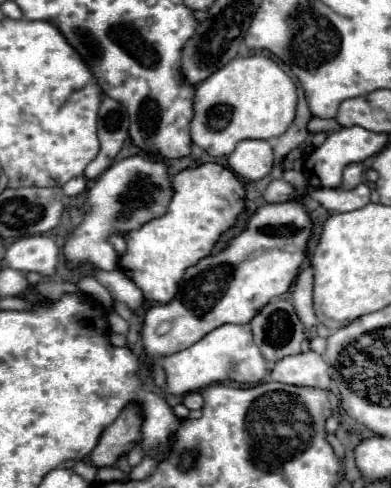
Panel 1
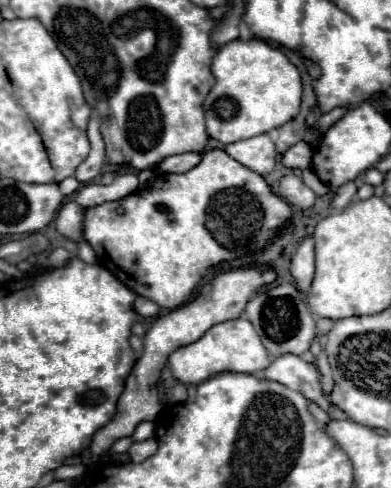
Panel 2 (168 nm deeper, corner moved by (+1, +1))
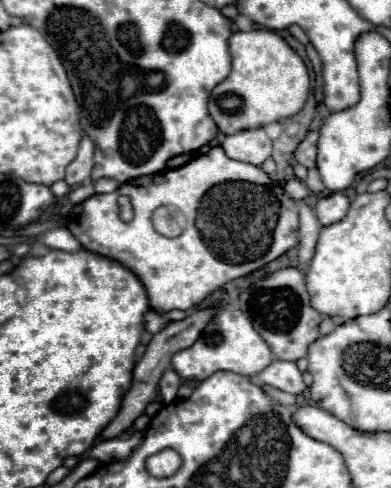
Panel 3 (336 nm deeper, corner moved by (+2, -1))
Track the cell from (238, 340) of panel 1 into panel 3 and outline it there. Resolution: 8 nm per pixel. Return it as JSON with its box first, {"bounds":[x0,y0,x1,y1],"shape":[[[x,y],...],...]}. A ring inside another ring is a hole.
{"bounds":[172,310,274,380],"shape":[[[220,310],[204,328],[204,334],[186,350],[172,356],[174,370],[186,380],[204,380],[218,370],[230,370],[242,376],[256,376],[274,360],[270,346],[254,330],[250,318],[242,310]]]}

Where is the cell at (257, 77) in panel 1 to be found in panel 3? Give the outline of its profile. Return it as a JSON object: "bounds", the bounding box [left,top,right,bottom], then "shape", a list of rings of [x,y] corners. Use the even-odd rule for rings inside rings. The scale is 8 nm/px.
{"bounds":[210,30,310,134],"shape":[[[272,30],[234,32],[230,36],[232,70],[210,94],[210,114],[222,134],[266,126],[298,114],[310,92],[310,76],[304,60],[288,42]]]}

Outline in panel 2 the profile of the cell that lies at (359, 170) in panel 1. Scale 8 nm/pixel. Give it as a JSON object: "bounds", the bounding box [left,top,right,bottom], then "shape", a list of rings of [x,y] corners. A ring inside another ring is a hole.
{"bounds":[331,182,357,208],"shape":[[[345,182],[339,190],[335,190],[335,196],[331,200],[331,206],[333,208],[347,208],[355,200],[355,194],[357,194],[355,182]]]}

